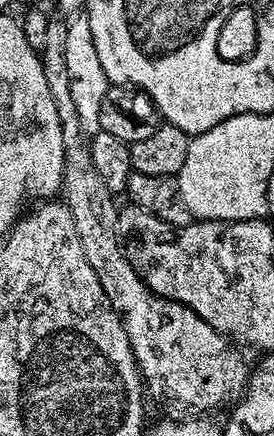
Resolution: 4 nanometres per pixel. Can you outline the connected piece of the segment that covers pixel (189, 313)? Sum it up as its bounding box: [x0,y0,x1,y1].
[39,17,249,416]

